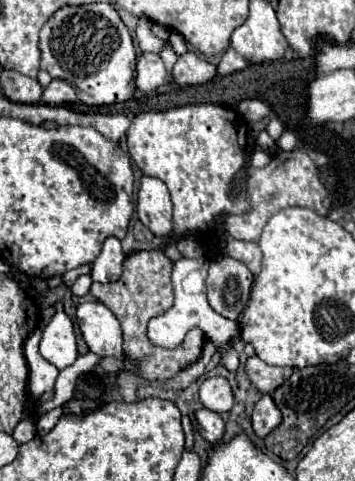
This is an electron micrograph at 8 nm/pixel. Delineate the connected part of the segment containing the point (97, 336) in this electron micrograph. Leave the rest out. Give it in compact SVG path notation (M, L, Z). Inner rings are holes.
M82 302L78 304L76 320L90 352L122 358L122 328L110 308L102 302Z

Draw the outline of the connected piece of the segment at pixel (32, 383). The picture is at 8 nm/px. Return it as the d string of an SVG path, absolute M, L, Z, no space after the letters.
M36 332L26 340L26 348L24 348L29 370L28 390L34 398L38 398L44 392L54 390L56 376L60 374L60 370L54 364L42 358L42 354L38 352L38 342L40 342L40 336Z

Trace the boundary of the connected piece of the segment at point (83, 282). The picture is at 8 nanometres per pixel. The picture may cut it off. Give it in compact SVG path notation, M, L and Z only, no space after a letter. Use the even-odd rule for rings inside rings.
M86 274L86 276L80 276L80 278L76 280L76 284L72 286L72 294L74 294L74 296L86 296L86 294L88 294L88 288L90 288L90 284L92 284L92 280L90 280L90 274Z

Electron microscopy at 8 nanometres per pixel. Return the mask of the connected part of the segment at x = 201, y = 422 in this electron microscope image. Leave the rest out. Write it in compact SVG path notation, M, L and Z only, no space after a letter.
M198 408L196 410L196 422L198 422L200 434L204 436L204 440L208 440L210 444L216 444L222 440L224 422L222 422L218 412L212 412L208 408Z

